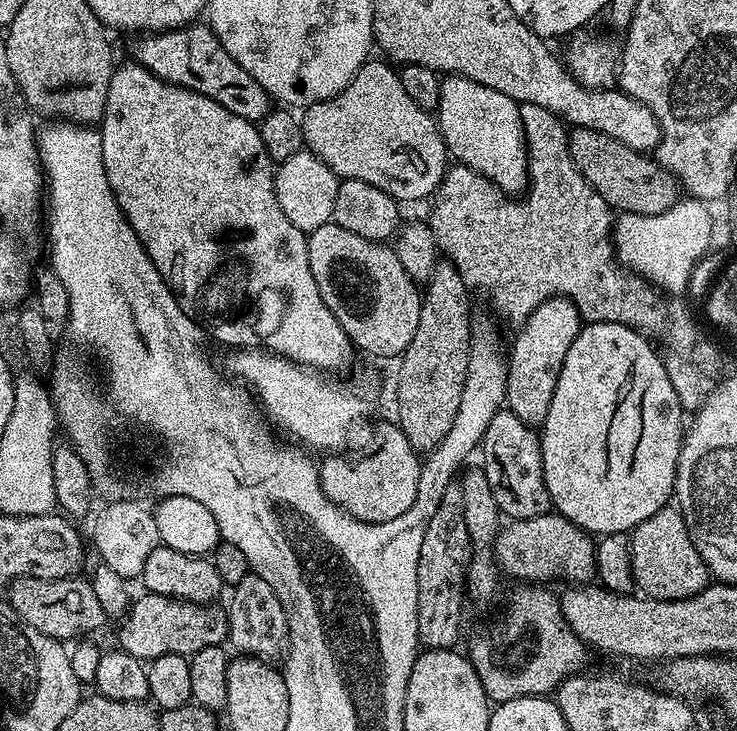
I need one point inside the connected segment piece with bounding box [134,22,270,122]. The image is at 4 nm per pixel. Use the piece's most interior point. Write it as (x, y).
(191, 57)

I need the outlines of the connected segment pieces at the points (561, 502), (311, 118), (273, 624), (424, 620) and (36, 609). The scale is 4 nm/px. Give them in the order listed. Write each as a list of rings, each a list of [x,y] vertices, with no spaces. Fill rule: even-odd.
[[[614,322],[585,323],[579,334],[574,338],[573,345],[566,353],[561,373],[558,374],[558,386],[554,386],[554,398],[550,398],[550,414],[546,414],[546,422],[539,429],[540,449],[542,450],[542,470],[546,478],[546,490],[552,499],[552,507],[561,516],[565,516],[574,526],[583,532],[595,534],[597,537],[609,536],[615,532],[631,533],[646,518],[658,514],[658,510],[669,507],[676,491],[676,467],[680,445],[684,443],[686,416],[680,409],[680,396],[676,393],[673,377],[666,374],[660,353],[655,347],[647,344],[645,337],[627,328],[624,324]]]
[[[376,58],[369,59],[348,85],[334,94],[334,98],[326,98],[303,109],[304,148],[326,162],[326,166],[330,166],[341,180],[370,182],[370,186],[378,186],[378,190],[390,194],[397,202],[427,201],[440,187],[449,167],[448,148],[444,144],[444,135],[440,133],[437,117],[406,94],[399,71],[391,63],[385,63]]]
[[[249,574],[242,578],[242,582],[238,582],[232,589],[232,601],[226,604],[228,613],[228,640],[237,649],[237,653],[254,656],[257,660],[265,662],[275,661],[275,656],[279,657],[285,651],[288,642],[288,623],[286,616],[282,610],[282,602],[278,602],[278,594],[274,594],[274,590],[270,586],[270,582],[266,582],[266,578]]]
[[[452,483],[444,501],[434,510],[426,534],[422,534],[422,554],[418,554],[418,634],[425,649],[455,649],[460,636],[460,595],[466,592],[466,569],[472,560],[472,539],[466,530],[462,490]]]
[[[23,576],[7,585],[6,592],[8,603],[22,618],[22,622],[34,626],[38,634],[46,634],[61,642],[91,637],[95,628],[106,623],[102,602],[98,602],[98,594],[94,594],[91,583],[84,578],[47,580]]]

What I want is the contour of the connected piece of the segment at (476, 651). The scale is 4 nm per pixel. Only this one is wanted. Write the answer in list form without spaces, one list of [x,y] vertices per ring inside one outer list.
[[[516,586],[508,600],[508,609],[500,620],[500,636],[484,632],[472,640],[470,659],[489,701],[513,700],[523,696],[548,696],[555,693],[557,686],[568,676],[577,675],[588,660],[589,649],[570,630],[564,621],[559,599],[551,596],[544,586]]]

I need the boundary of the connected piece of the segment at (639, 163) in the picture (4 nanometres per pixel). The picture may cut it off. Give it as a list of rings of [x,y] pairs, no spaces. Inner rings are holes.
[[[572,128],[568,134],[568,145],[574,166],[617,213],[653,216],[670,210],[670,206],[674,206],[681,199],[679,180],[651,155],[636,152],[630,146],[598,130],[585,128]]]

